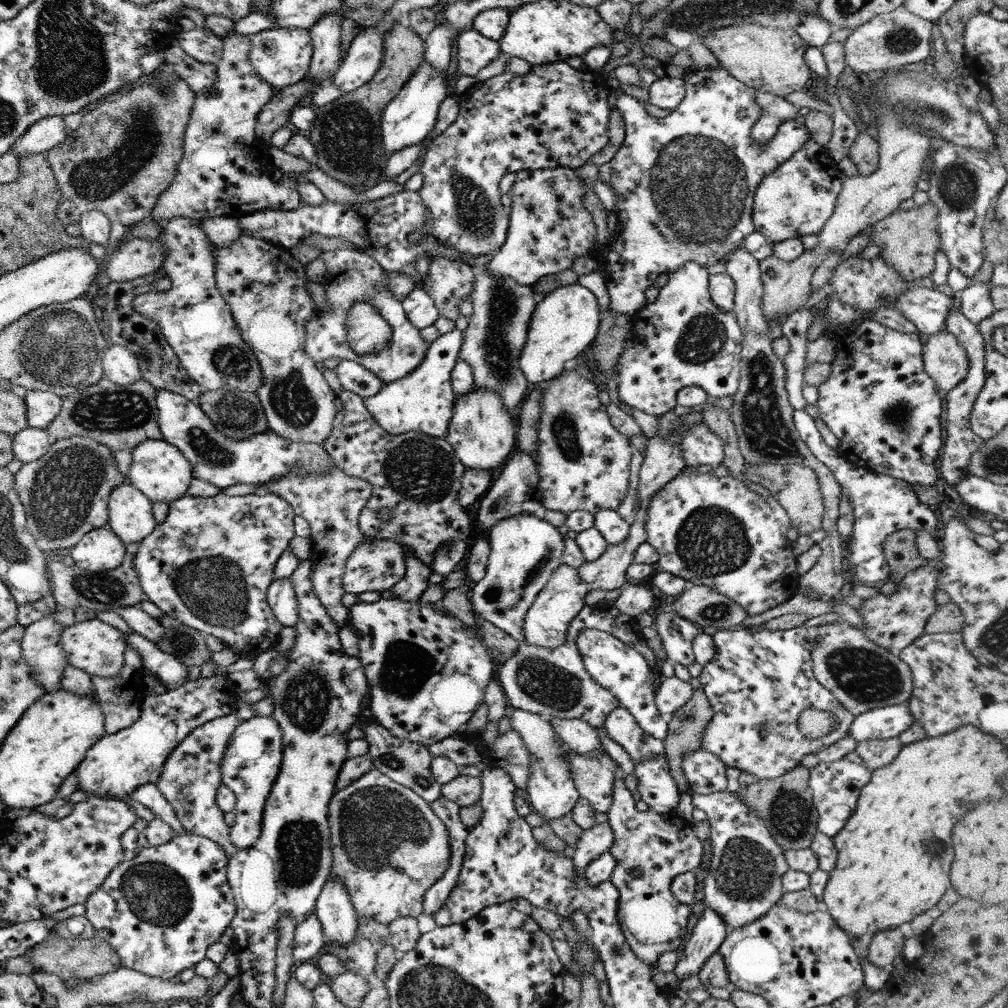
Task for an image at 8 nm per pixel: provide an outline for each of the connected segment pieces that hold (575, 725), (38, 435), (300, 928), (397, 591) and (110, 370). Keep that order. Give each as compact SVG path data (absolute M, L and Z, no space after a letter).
M582 719L551 720L557 735L566 744L568 750L579 755L596 755L605 752L600 743L597 729Z
M28 426L13 436L13 456L23 463L38 460L51 443L47 429Z
M310 913L300 920L295 930L293 955L296 964L314 958L325 946L320 919L314 913Z
M410 550L406 551L405 569L404 578L395 584L391 591L394 592L394 597L398 597L401 601L418 601L428 586L431 570Z
M110 344L101 360L103 376L119 385L129 385L143 378L138 360L124 346Z

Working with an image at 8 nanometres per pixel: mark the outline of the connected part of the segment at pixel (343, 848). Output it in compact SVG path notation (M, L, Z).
M374 767L358 778L358 780L346 786L346 788L335 791L334 796L332 796L329 802L327 817L331 834L330 850L332 857L331 869L327 881L340 881L345 886L354 910L357 912L357 916L374 919L383 925L389 925L398 917L417 917L418 914L422 913L424 893L446 872L450 860L449 834L446 825L436 816L436 813L431 809L430 803L427 803L413 790L398 784Z

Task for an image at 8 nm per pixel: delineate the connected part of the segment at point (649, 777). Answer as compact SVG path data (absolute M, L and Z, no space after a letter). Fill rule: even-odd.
M662 754L636 763L633 772L638 779L641 800L659 815L674 812L679 803L680 792L670 774L670 766Z

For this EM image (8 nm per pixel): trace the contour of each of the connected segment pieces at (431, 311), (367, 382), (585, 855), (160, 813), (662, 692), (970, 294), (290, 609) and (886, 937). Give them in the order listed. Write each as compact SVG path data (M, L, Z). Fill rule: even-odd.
M417 284L408 296L401 301L407 319L420 331L432 326L441 316L434 299Z
M340 360L333 367L340 380L341 390L353 392L362 399L375 395L383 387L384 383L378 376L357 362Z
M608 821L594 824L590 828L582 829L575 844L573 865L577 875L582 875L583 870L603 852L609 851L614 844L615 836Z
M152 783L145 784L137 788L130 796L132 800L144 804L149 808L156 818L165 820L177 833L177 835L191 834L177 819L174 807L168 802L168 799L158 790L156 785Z
M676 675L660 678L656 686L655 703L661 714L670 714L684 706L693 692L689 682L680 680Z
M972 281L958 295L958 306L961 313L977 325L987 319L995 308L990 296L991 283Z
M291 578L273 580L267 590L267 601L283 627L295 626L299 619L299 602Z
M898 927L873 934L868 947L867 960L879 969L888 971L892 961L903 952L906 937Z

